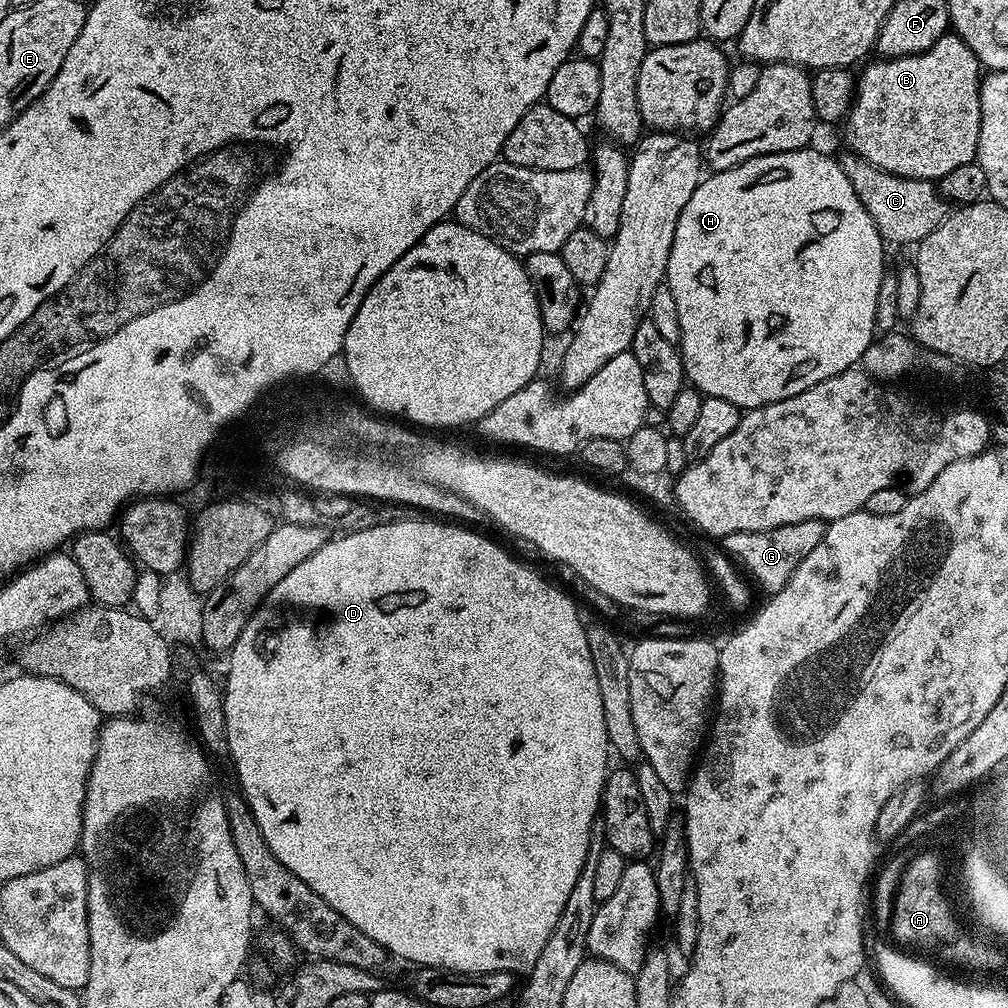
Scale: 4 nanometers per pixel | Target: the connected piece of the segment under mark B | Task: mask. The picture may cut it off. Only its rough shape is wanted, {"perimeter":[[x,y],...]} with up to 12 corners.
{"perimeter":[[957,34],[863,65],[855,155],[940,181],[973,163],[982,65]]}

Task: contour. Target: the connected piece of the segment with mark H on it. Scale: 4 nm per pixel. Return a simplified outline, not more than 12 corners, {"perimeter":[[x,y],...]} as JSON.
{"perimeter":[[816,146],[705,175],[667,286],[747,410],[857,367],[886,278]]}

